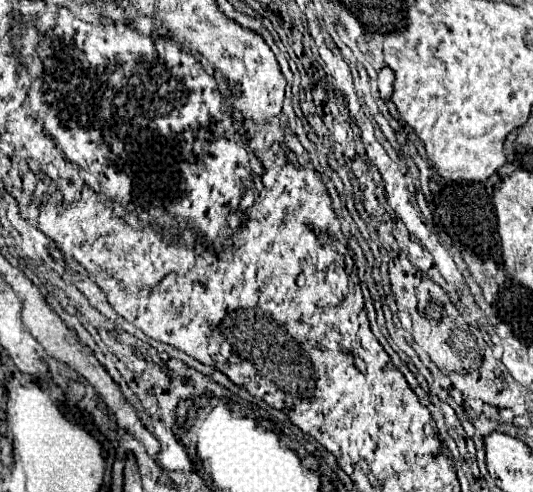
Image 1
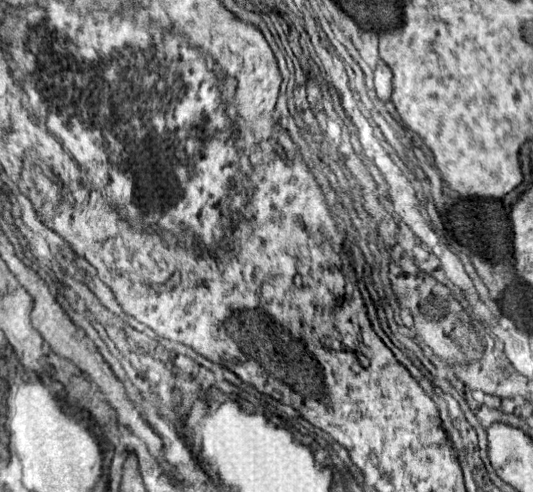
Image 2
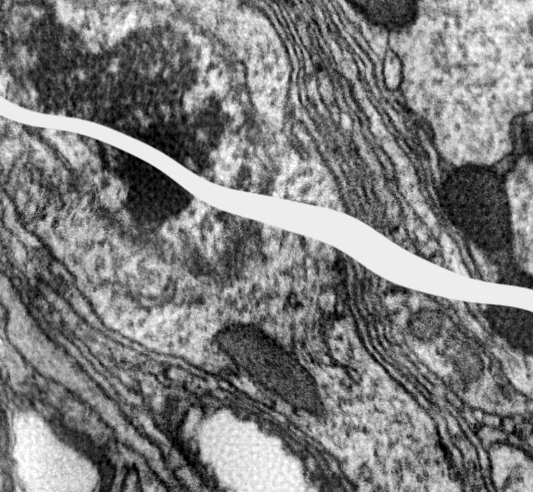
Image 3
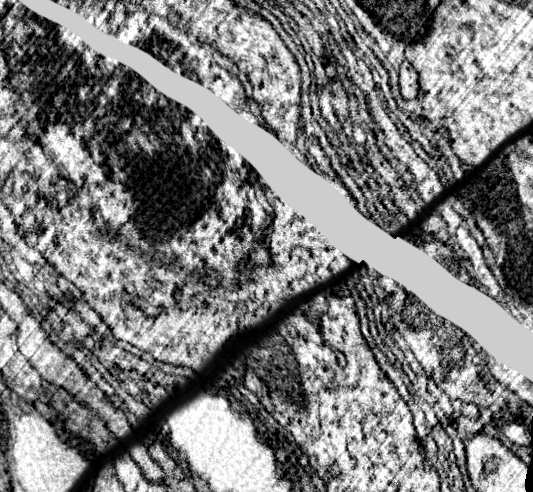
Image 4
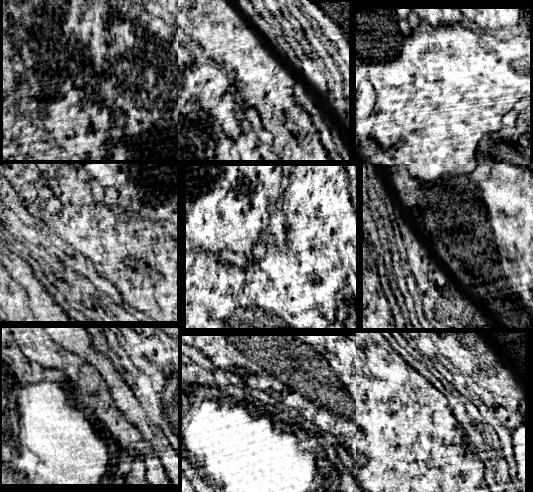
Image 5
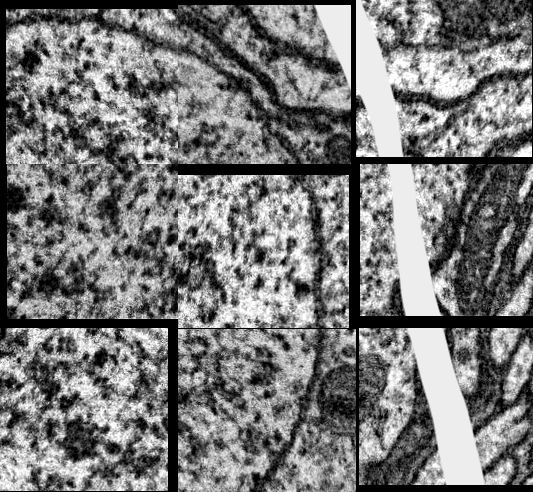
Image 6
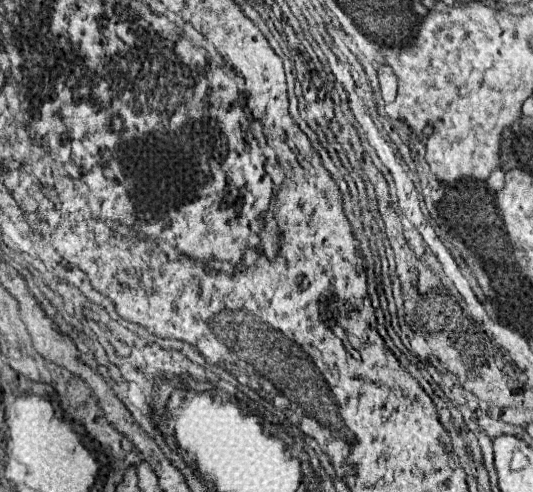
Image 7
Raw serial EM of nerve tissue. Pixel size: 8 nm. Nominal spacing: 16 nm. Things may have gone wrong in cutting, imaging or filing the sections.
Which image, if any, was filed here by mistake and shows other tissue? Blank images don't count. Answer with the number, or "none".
6

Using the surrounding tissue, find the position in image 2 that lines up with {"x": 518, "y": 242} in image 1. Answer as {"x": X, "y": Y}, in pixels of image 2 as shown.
{"x": 530, "y": 250}

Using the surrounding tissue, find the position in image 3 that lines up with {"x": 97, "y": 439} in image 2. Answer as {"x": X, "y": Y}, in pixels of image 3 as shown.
{"x": 98, "y": 461}

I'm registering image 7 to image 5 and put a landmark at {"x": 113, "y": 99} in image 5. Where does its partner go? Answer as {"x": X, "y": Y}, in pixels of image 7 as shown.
{"x": 108, "y": 102}

